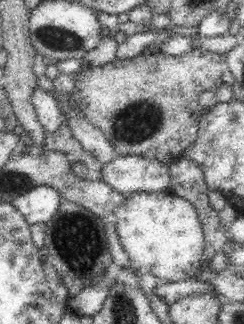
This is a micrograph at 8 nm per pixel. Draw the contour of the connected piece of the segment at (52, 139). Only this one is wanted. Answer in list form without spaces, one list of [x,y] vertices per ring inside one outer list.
[[[62,114],[62,124],[59,130],[55,133],[51,132],[45,134],[43,149],[51,152],[59,151],[71,155],[73,160],[79,161],[87,166],[90,171],[90,176],[97,177],[103,166],[102,162],[99,162],[91,153],[85,151],[82,144],[73,138],[66,118],[64,118],[64,114]]]

